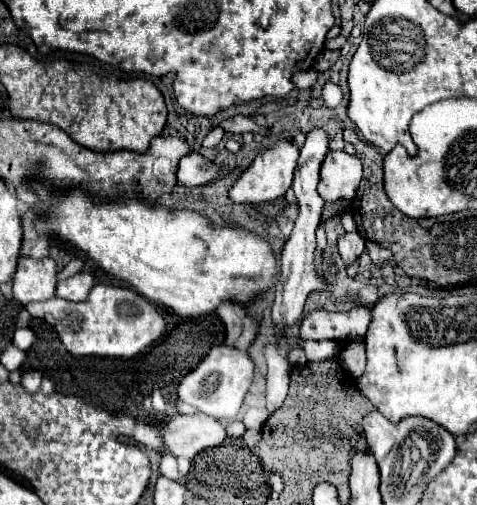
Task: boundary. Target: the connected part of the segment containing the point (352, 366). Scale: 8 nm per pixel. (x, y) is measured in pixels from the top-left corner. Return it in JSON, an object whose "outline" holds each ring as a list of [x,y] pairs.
{"outline":[[[349,342],[343,348],[339,360],[341,360],[341,366],[347,372],[351,372],[353,378],[359,378],[365,370],[365,346],[363,346],[363,342]]]}

